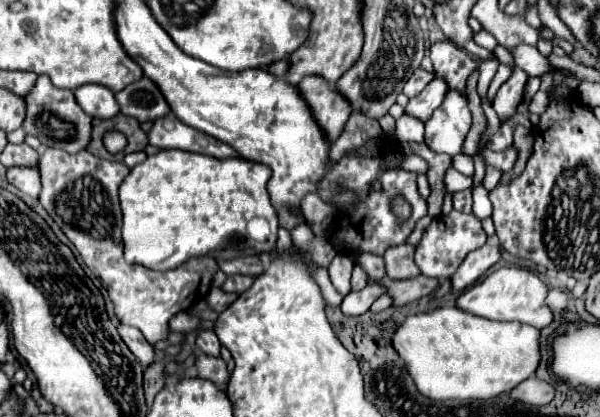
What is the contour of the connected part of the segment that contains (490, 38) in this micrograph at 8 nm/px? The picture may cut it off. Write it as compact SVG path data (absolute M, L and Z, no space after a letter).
M484 29L474 34L473 39L478 45L488 49L491 52L493 52L498 45L494 36Z

